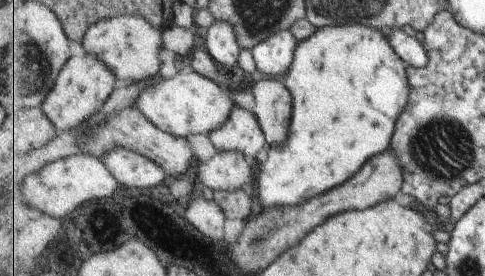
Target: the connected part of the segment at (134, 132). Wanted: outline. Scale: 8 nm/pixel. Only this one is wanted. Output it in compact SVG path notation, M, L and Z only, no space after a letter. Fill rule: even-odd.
M139 109L123 110L121 114L113 116L100 131L95 133L95 136L89 138L89 142L85 142L85 151L97 158L103 159L103 156L109 150L117 148L127 148L133 150L147 158L158 162L163 170L167 171L167 176L170 178L183 177L185 172L191 166L193 160L193 150L187 138L179 137L178 135L169 134L167 131L161 130L146 114L143 114Z

